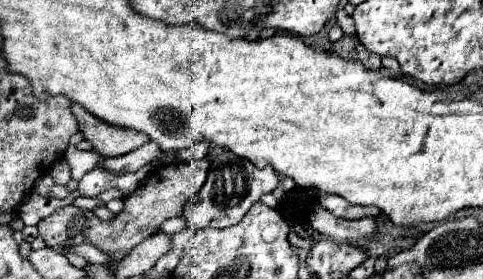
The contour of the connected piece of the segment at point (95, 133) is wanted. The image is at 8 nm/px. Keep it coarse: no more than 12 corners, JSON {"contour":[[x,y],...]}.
{"contour":[[78,103],[72,113],[102,157],[120,157],[150,141],[146,133],[104,123]]}

